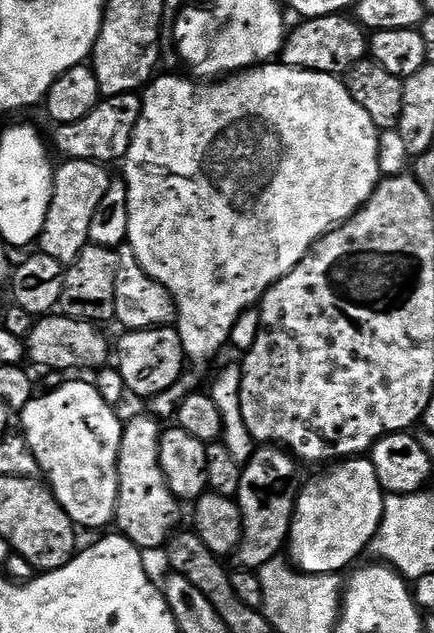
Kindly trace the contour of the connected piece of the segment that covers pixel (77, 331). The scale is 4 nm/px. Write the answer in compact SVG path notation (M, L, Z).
M43 315L36 320L34 327L25 338L25 357L40 371L55 370L70 374L70 369L93 369L99 371L112 360L113 345L107 342L100 326L94 321L78 321L62 315Z

